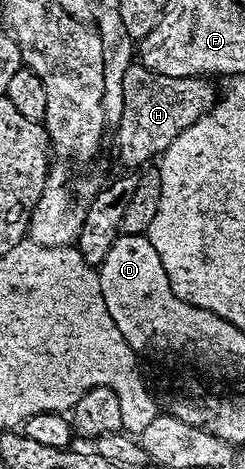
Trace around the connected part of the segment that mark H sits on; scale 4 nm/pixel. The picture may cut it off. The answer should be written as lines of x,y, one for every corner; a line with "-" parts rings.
139,62
130,63
127,74
123,74
123,114
115,125
117,152
129,167
126,169
137,170
156,161
187,126
211,111
219,99
211,81
204,76
168,76

